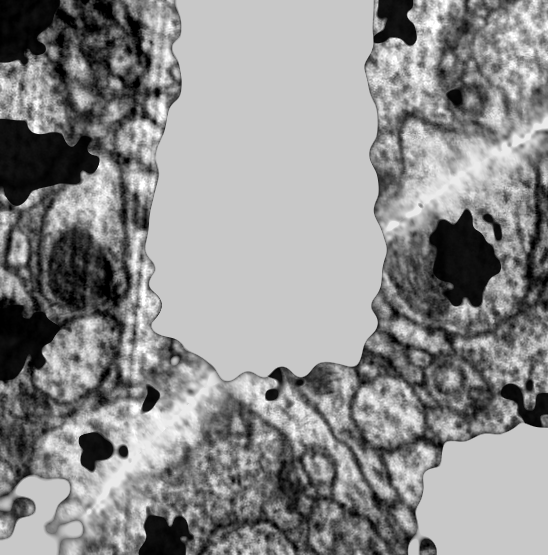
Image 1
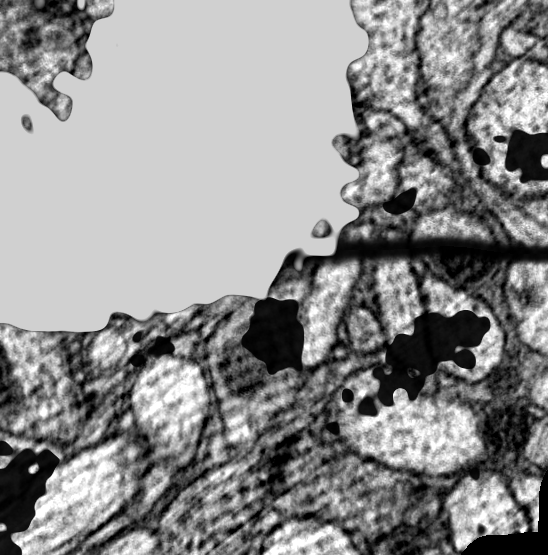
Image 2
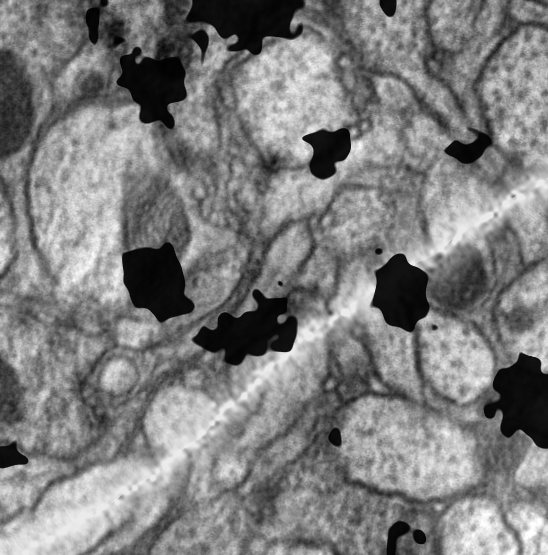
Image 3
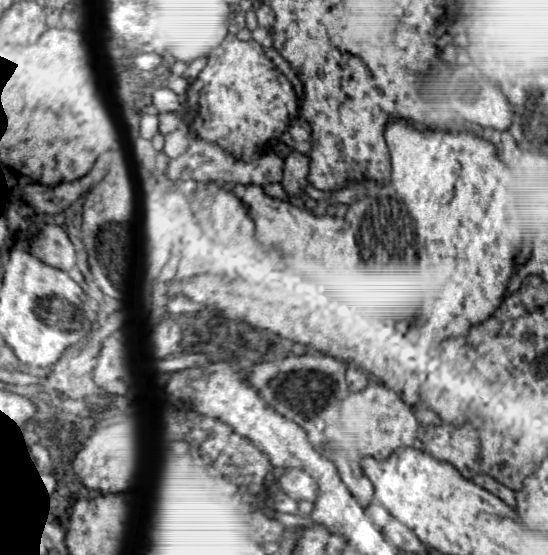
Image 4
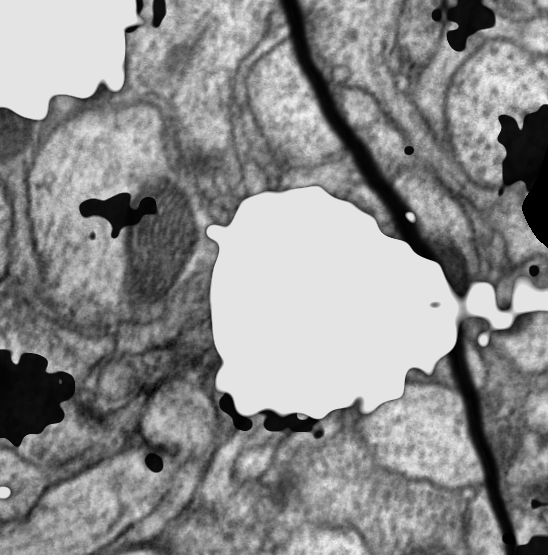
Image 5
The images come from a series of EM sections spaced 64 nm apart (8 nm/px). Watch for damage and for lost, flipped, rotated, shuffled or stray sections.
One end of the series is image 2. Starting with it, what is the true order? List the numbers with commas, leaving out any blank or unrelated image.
2, 3, 5, 1, 4

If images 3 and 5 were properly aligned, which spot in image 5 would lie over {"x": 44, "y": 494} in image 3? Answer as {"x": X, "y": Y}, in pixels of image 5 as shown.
{"x": 40, "y": 498}

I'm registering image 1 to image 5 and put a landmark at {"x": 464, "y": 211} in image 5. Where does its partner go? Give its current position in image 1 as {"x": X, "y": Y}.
{"x": 49, "y": 207}

